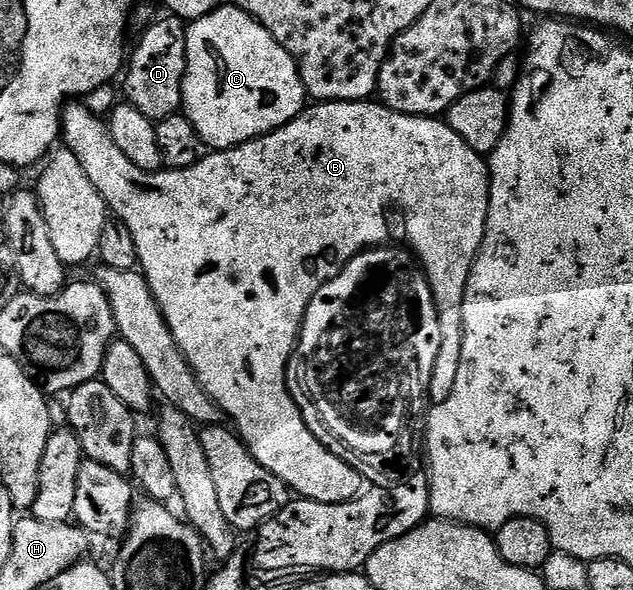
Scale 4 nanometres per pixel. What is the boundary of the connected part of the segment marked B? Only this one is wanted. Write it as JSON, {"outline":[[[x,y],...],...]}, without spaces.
{"outline":[[[71,101],[64,106],[61,116],[65,124],[65,143],[69,146],[70,154],[75,155],[81,161],[89,181],[101,193],[101,197],[107,202],[107,210],[116,219],[120,219],[125,225],[129,225],[129,233],[133,233],[133,241],[137,241],[137,257],[139,267],[147,279],[149,289],[161,309],[161,313],[167,318],[169,329],[177,341],[177,345],[187,358],[187,363],[199,379],[199,384],[211,397],[211,402],[216,408],[219,407],[232,419],[234,430],[247,448],[251,450],[252,457],[261,464],[269,473],[273,473],[296,496],[322,503],[348,503],[351,499],[358,499],[365,487],[363,476],[341,461],[305,425],[297,405],[287,388],[287,362],[291,359],[291,352],[295,344],[299,342],[299,333],[303,329],[303,318],[317,293],[353,257],[357,257],[362,251],[370,251],[373,247],[384,246],[391,235],[391,219],[387,214],[391,210],[400,211],[403,214],[403,235],[407,238],[406,246],[410,248],[416,259],[419,260],[424,275],[427,276],[427,284],[431,286],[433,301],[437,309],[437,321],[441,325],[441,349],[437,353],[437,365],[433,365],[433,377],[431,378],[431,390],[429,399],[432,404],[445,401],[453,393],[453,385],[457,385],[457,371],[461,369],[461,341],[463,340],[463,302],[465,301],[465,289],[469,281],[469,273],[475,264],[475,258],[483,244],[483,238],[487,232],[487,214],[489,213],[489,197],[491,196],[491,172],[486,158],[473,150],[453,129],[439,117],[424,117],[422,115],[402,115],[391,111],[379,101],[360,101],[358,103],[324,103],[316,102],[308,106],[293,121],[289,121],[284,127],[271,131],[259,139],[250,139],[239,147],[230,147],[227,151],[212,150],[204,159],[197,161],[197,165],[189,165],[185,169],[172,167],[162,171],[146,171],[137,169],[111,136],[111,128],[102,118],[91,114],[90,109],[82,102]]]}

